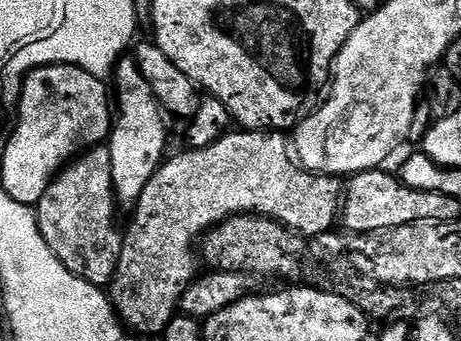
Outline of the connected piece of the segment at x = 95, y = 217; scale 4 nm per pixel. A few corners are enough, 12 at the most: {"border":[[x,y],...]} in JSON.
{"border":[[109,146],[91,147],[36,200],[48,249],[109,288],[123,228]]}

